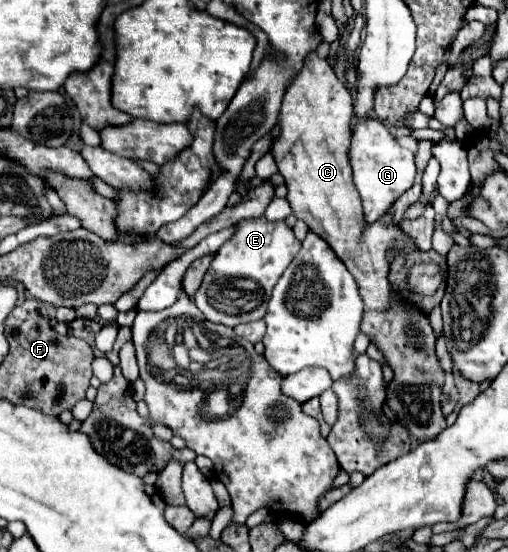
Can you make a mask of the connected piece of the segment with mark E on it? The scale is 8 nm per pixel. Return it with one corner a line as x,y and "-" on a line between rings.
259,216
237,222
233,236
215,252
213,262
193,298
195,306
205,314
207,320
231,328
243,322
261,320
273,286
299,250
301,240
295,238
285,220
269,222

